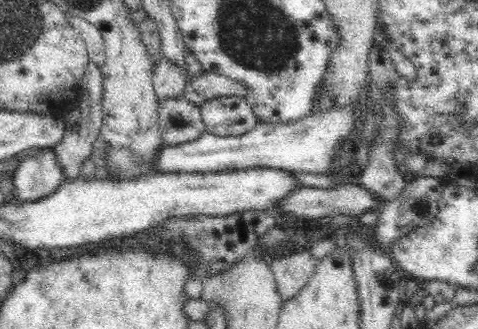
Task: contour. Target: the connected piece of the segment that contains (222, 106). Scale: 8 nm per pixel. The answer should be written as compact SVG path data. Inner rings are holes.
M218 96L200 106L205 132L217 136L237 136L249 132L258 122L244 97Z

